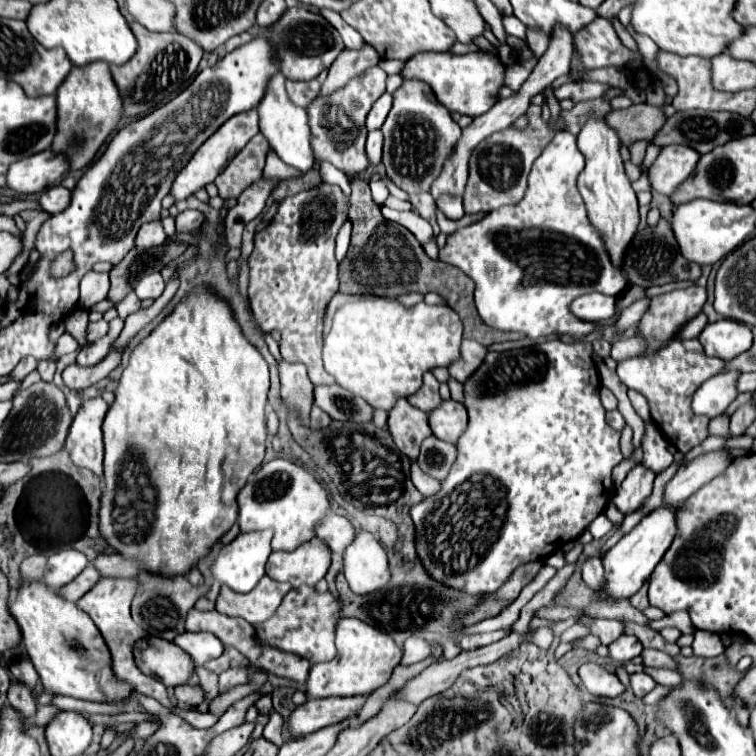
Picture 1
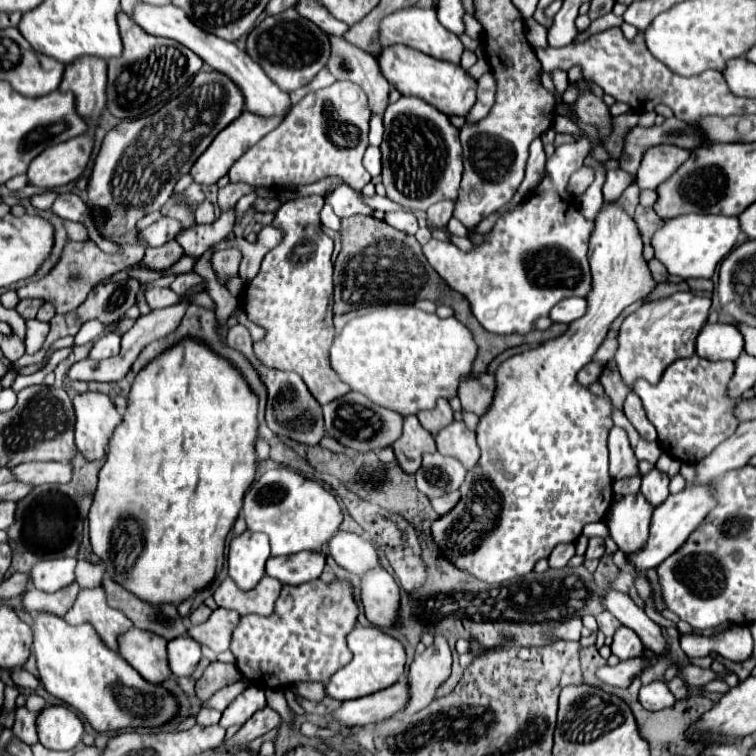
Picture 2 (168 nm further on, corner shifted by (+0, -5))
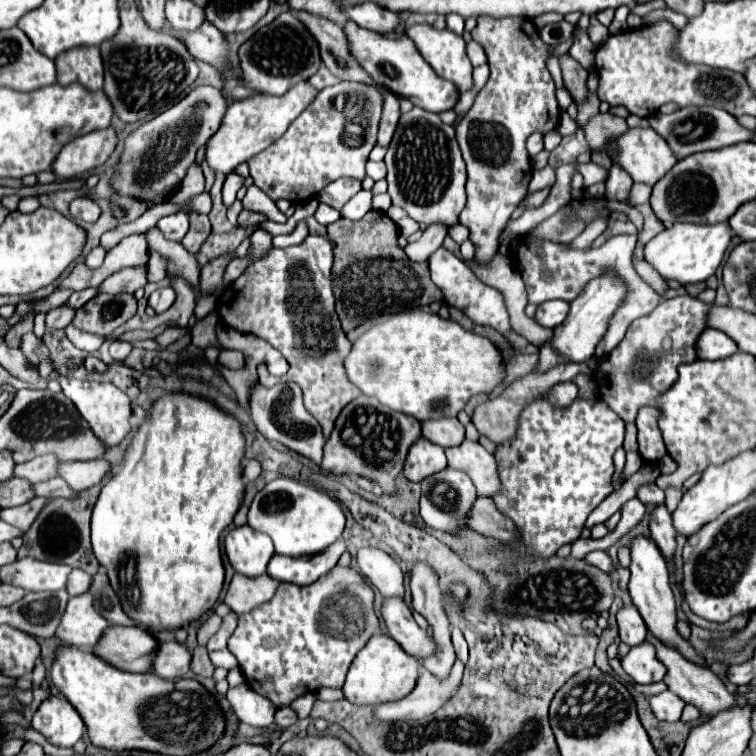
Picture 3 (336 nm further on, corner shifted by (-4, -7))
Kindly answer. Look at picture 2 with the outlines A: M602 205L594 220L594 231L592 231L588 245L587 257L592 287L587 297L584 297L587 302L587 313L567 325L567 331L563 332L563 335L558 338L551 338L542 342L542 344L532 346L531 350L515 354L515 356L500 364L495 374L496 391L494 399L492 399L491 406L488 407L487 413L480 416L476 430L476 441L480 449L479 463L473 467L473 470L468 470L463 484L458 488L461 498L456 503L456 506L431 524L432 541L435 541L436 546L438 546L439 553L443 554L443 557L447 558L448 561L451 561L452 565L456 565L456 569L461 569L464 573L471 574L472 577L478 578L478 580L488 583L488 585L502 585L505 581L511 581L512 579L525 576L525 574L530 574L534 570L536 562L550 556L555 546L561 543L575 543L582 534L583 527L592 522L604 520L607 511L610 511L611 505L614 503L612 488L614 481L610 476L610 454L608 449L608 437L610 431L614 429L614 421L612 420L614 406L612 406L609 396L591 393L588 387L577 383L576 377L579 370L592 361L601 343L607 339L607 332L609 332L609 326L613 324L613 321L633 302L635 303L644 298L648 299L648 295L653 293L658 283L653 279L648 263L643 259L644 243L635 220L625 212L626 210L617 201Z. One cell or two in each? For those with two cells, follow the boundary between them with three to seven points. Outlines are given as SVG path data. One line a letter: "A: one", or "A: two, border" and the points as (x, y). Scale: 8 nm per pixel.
A: one

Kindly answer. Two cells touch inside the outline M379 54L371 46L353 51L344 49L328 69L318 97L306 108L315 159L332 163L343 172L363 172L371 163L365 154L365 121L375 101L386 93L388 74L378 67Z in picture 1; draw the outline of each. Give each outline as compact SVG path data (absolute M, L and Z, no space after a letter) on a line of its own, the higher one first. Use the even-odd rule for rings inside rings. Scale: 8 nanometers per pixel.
M371 46L364 49L353 51L344 49L337 59L328 69L327 78L325 79L318 96L328 96L336 90L342 89L351 78L366 72L370 67L379 63L379 54Z
M375 65L358 77L351 78L342 89L328 96L318 96L306 108L311 128L311 146L315 159L332 163L343 172L363 172L371 163L365 154L367 128L365 121L375 101L386 93L385 81L388 74Z

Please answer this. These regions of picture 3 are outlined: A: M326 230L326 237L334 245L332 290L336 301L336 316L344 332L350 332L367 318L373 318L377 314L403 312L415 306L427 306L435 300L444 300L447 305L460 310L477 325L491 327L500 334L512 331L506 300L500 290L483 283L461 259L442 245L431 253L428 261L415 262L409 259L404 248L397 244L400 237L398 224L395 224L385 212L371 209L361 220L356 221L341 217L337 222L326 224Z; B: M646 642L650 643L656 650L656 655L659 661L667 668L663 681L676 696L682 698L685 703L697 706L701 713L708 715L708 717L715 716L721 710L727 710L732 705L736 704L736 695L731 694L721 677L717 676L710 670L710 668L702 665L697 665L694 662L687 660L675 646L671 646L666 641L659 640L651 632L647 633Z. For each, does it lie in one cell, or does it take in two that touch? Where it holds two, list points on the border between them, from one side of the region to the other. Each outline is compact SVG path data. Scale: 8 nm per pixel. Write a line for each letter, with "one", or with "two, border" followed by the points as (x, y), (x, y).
A: two, border (428, 261), (429, 277), (444, 299)
B: one

